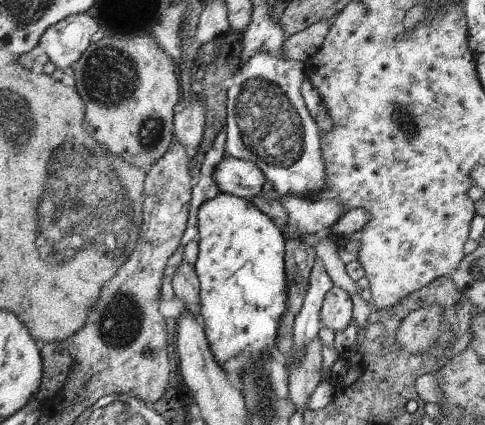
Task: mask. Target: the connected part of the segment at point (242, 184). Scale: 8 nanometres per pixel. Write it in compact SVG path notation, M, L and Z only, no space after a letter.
M227 157L216 167L213 174L220 192L246 200L262 194L262 186L267 180L264 173L252 161Z

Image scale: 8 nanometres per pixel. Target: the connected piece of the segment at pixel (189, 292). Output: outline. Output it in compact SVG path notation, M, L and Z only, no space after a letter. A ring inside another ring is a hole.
M184 262L179 265L173 276L173 289L175 295L182 300L188 315L192 315L204 329L205 320L202 318L200 283L195 271L195 266Z

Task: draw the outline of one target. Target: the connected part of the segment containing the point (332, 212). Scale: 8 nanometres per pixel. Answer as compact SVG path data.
M288 195L287 197L282 197L280 202L287 211L288 216L283 230L286 242L288 242L288 237L290 239L300 239L300 242L302 242L301 237L306 236L306 234L326 234L331 226L337 220L340 220L345 213L345 204L340 199L318 198L318 200L312 201L296 195Z

